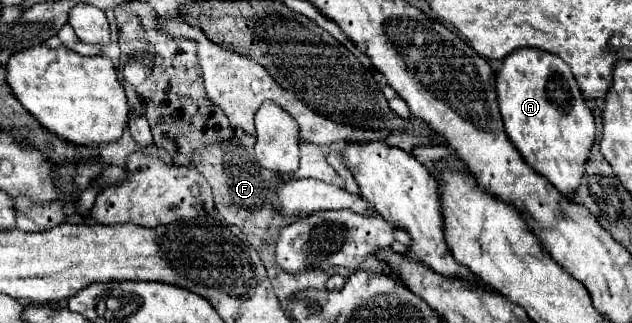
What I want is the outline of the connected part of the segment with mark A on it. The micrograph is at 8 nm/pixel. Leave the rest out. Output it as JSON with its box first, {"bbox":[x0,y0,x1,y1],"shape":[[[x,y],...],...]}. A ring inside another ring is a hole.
{"bbox":[496,47,594,195],"shape":[[[522,47],[504,57],[502,67],[496,71],[496,95],[500,115],[506,127],[506,133],[514,147],[520,151],[522,159],[540,175],[544,175],[560,193],[572,195],[580,185],[584,175],[584,161],[588,159],[592,141],[594,141],[594,115],[588,103],[582,97],[582,91],[570,71],[570,67],[558,57],[542,49]]]}

